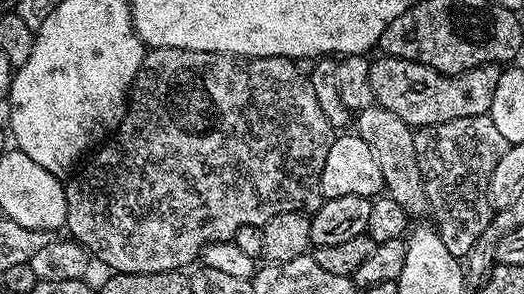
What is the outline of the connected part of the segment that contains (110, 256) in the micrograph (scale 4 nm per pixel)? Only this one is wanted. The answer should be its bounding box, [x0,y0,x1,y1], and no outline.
[65,47,335,275]

